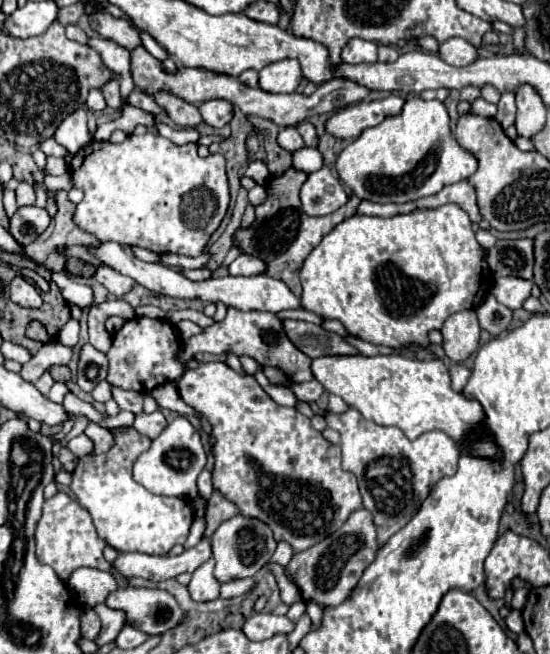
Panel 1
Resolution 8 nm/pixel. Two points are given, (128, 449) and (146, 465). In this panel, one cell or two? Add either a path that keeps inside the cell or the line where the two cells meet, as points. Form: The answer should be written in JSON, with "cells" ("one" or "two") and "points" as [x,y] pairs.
{"cells":"two","points":[[152,440],[149,449],[140,454],[137,462],[134,464],[132,470],[133,479],[155,495],[182,497],[191,501]]}

